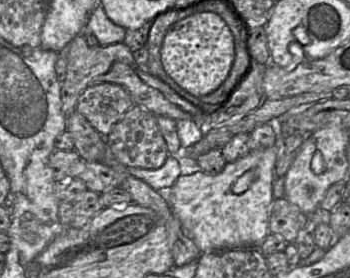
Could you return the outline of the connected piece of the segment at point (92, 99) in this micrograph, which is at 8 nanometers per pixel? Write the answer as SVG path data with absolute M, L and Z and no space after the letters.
M98 83L87 87L81 94L76 111L82 114L99 134L107 137L133 106L131 95L123 87L113 83Z

